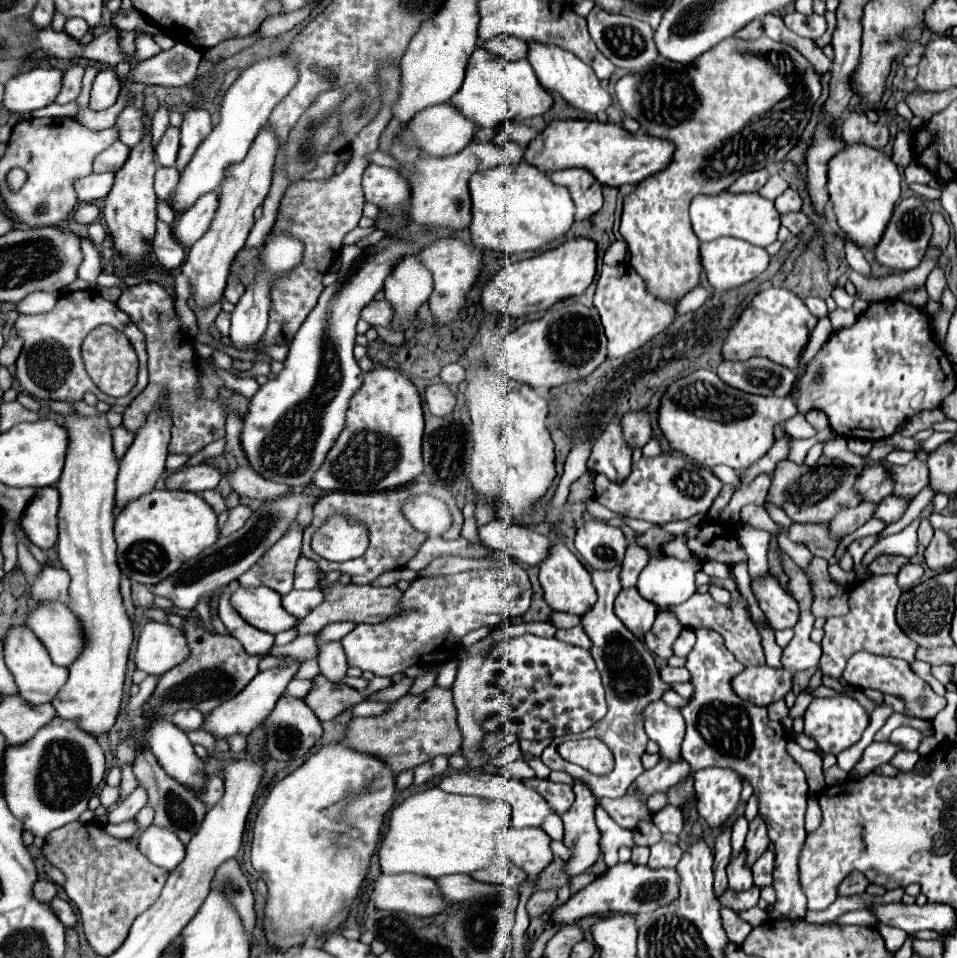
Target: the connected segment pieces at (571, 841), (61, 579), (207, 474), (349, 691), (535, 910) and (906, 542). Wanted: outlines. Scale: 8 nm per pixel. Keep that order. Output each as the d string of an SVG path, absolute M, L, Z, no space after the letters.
M578 780L574 786L574 792L576 792L576 802L570 808L570 812L562 816L564 846L572 850L570 860L564 862L564 870L566 870L568 878L574 878L574 876L586 872L588 868L592 868L592 864L596 864L596 860L600 856L600 848L598 848L600 834L594 824L596 798Z
M44 566L44 570L38 574L32 586L32 598L40 602L44 600L68 602L68 584L70 584L70 576L68 572L64 572L64 568Z
M198 464L198 466L188 466L174 476L166 480L168 490L190 490L190 492L204 492L204 490L214 490L218 482L222 480L224 470L212 464Z
M320 674L316 676L316 684L304 702L322 722L326 722L326 720L334 720L346 708L362 702L362 694L346 684L334 684Z
M538 890L532 894L532 898L526 904L526 910L530 914L530 918L544 914L546 910L550 910L550 906L556 902L556 892L554 890Z
M928 504L928 506L924 508L924 512L922 512L912 524L906 526L902 532L892 534L892 536L886 536L886 538L880 540L876 546L872 546L872 548L864 554L862 566L868 568L870 562L872 562L878 554L884 554L884 552L888 552L888 554L902 554L902 556L906 556L906 558L914 556L914 554L916 554L916 548L918 548L917 530L918 526L920 526L920 520L922 520L922 518L928 518L928 516L932 514L932 510L934 510L934 504Z

